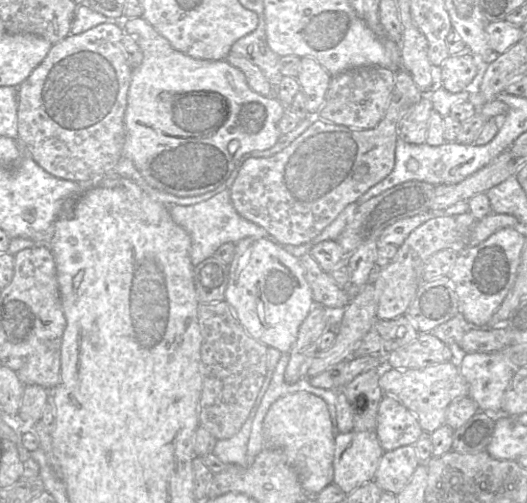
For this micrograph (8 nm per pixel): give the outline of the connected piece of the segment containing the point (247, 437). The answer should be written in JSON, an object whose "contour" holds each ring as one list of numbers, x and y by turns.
{"contour":[[271,377,269,385,267,386,264,394,262,395,258,406,255,405,251,415,246,420,246,422,244,423,240,431,231,438,217,439,212,454,218,457,223,463,239,465,241,467,247,467,251,463,252,459,268,445,267,440,265,439,264,436,262,425,263,425,264,417,268,412,270,406,279,398,284,397,287,394,291,394,299,391,306,391,322,398,327,403,331,417,335,425,335,420,336,420,335,407,336,407,337,397,338,397,338,392,336,391,336,389,323,389,323,388,313,387,309,382,309,377,303,377,294,383,285,382,282,383,282,386,277,386,275,382,272,382,272,377]]}

